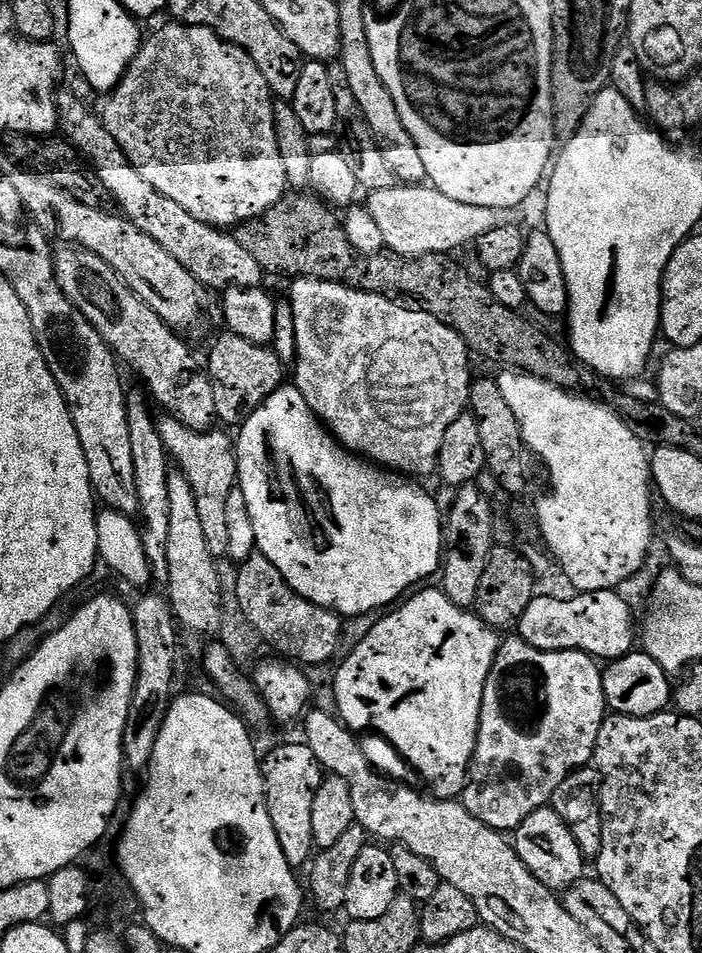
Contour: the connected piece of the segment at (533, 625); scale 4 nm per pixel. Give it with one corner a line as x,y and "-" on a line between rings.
615,589
577,593
572,600
534,596
519,620
519,639
543,652
580,651
602,662
618,660
633,651
634,620
629,604

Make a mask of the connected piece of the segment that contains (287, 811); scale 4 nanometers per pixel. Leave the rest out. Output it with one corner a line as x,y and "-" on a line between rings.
307,742
299,743
280,744
262,760
264,797
268,800
268,813
274,822
274,830
282,842
286,858
293,866
301,866
300,864
304,863
307,865
313,859
312,811
326,775
326,769
318,762
314,750
310,750

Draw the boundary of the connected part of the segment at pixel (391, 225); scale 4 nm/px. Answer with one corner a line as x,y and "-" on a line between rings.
398,182
392,188
368,192
366,198
368,213
374,218
374,222
378,222
378,230
382,230
385,249
403,256
421,256
435,252
452,254
455,253
455,248
464,248
467,244
468,247
475,245
476,240
482,238
482,234
490,234
490,230
499,228
502,223
497,209
490,206
466,206
466,202
457,202
455,198
442,194
442,190
431,186

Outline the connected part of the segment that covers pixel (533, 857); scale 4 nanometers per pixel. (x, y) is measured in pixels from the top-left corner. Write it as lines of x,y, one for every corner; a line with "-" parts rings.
551,806
539,808
526,822
522,822
520,827
515,829
514,847
518,858
542,882
553,892
560,894
572,887
580,880
585,879
584,863
586,857
568,824
561,818

